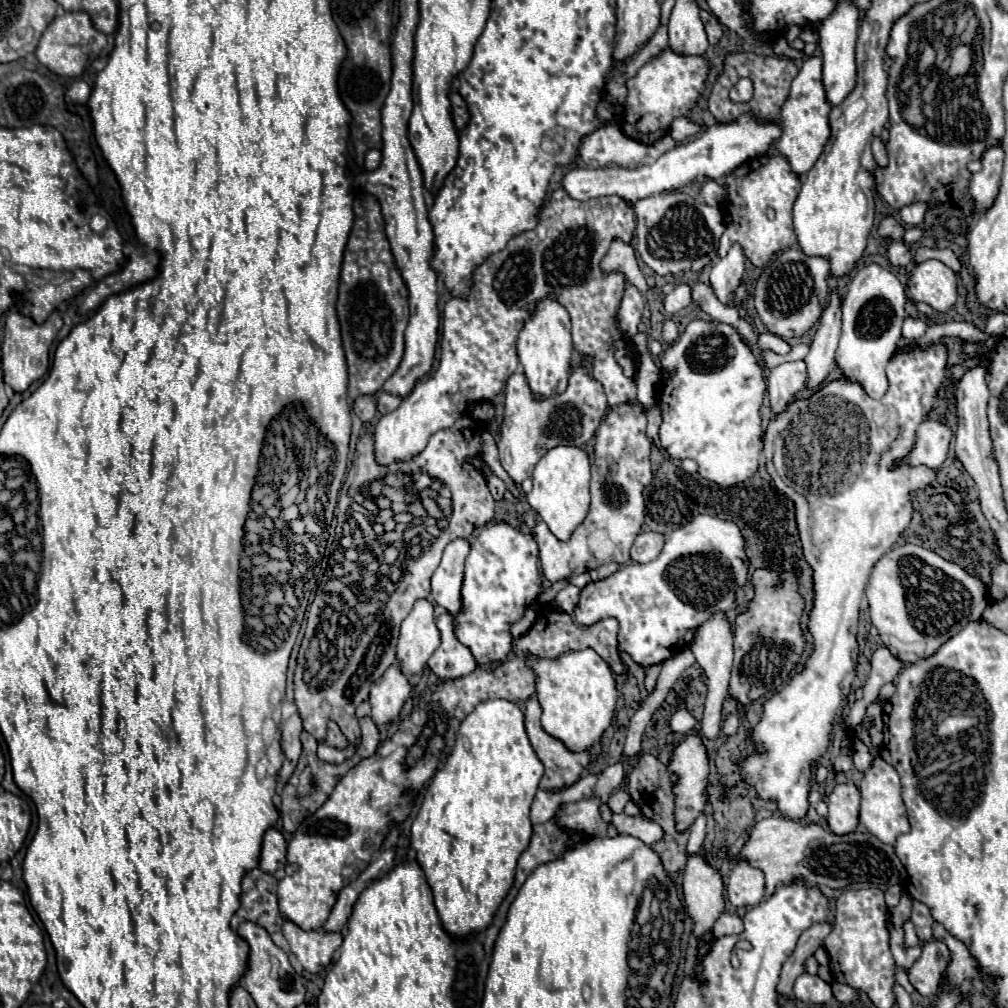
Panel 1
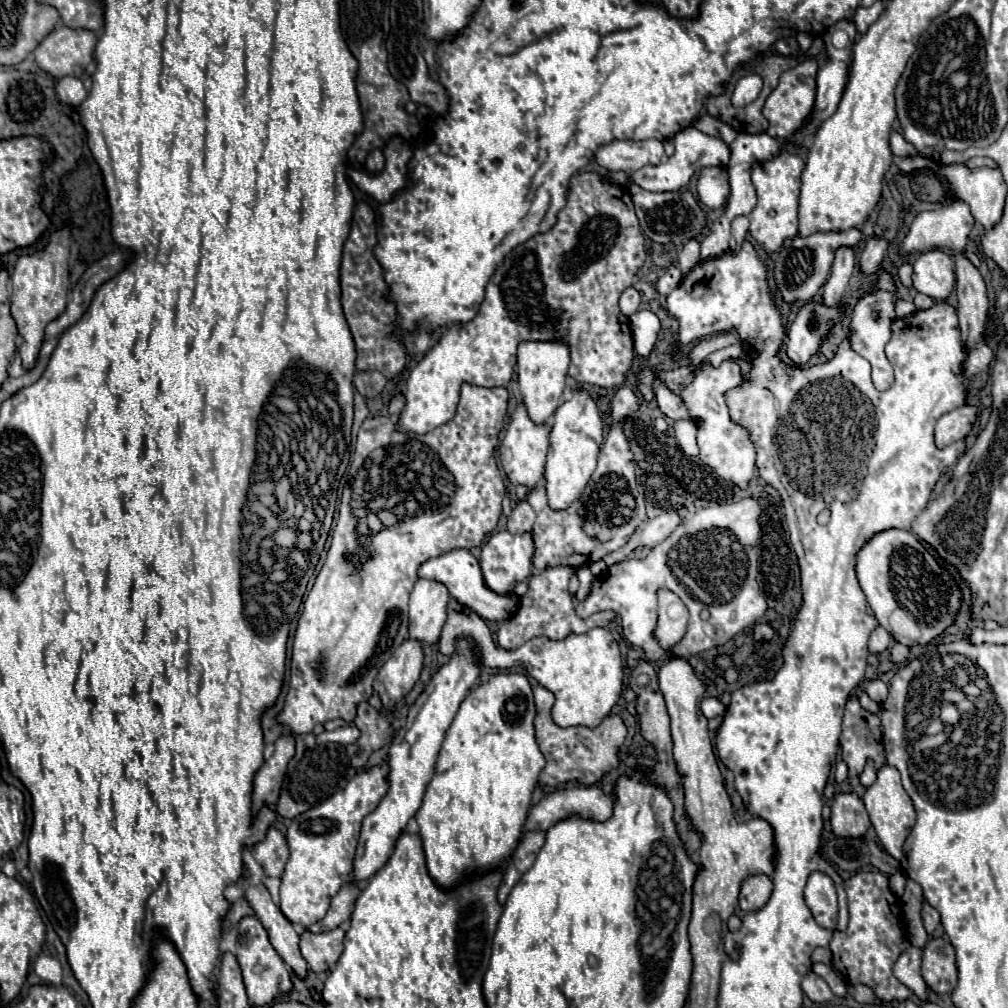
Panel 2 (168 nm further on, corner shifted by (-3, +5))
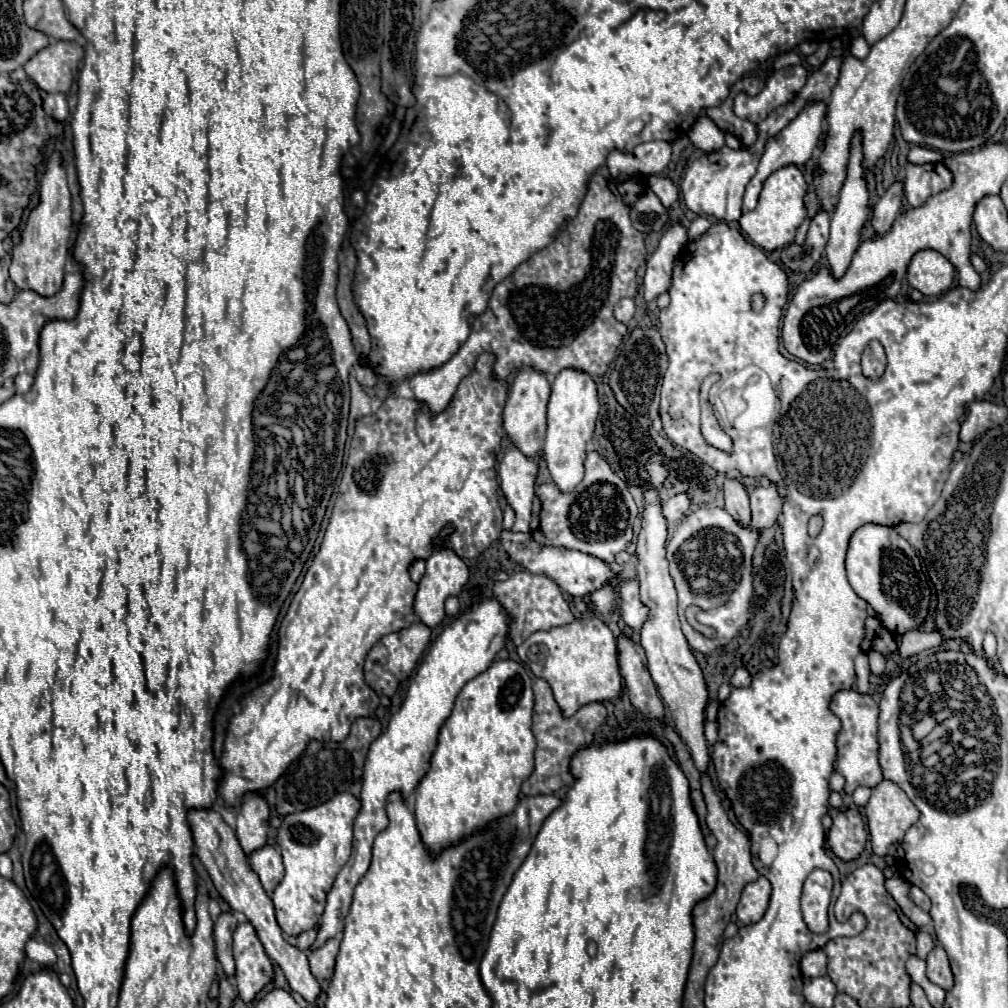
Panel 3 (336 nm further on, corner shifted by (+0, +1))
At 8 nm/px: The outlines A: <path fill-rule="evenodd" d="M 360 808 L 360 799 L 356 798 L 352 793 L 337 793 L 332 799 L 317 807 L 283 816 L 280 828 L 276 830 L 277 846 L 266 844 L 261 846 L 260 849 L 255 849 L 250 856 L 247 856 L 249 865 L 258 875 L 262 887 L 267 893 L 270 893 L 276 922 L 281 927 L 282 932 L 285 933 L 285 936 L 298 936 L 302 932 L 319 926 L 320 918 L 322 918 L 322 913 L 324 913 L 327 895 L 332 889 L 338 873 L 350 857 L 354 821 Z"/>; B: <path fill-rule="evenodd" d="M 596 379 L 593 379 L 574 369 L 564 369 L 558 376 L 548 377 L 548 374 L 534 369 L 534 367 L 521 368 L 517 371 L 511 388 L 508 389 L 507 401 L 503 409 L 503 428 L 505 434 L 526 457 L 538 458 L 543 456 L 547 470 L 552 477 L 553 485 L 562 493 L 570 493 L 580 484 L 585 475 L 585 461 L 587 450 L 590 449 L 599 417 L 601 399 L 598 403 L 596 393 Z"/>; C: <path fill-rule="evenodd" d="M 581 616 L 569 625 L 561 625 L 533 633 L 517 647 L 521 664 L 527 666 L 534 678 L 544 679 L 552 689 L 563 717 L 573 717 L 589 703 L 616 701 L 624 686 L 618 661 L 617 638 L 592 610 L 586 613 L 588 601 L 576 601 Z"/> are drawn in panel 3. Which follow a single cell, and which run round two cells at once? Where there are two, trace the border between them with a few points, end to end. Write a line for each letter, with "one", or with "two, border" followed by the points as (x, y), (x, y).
A: two, border (277, 845), (282, 858), (284, 873), (271, 893)
B: two, border (552, 379), (550, 382), (551, 392), (546, 406), (546, 429), (541, 455)
C: one

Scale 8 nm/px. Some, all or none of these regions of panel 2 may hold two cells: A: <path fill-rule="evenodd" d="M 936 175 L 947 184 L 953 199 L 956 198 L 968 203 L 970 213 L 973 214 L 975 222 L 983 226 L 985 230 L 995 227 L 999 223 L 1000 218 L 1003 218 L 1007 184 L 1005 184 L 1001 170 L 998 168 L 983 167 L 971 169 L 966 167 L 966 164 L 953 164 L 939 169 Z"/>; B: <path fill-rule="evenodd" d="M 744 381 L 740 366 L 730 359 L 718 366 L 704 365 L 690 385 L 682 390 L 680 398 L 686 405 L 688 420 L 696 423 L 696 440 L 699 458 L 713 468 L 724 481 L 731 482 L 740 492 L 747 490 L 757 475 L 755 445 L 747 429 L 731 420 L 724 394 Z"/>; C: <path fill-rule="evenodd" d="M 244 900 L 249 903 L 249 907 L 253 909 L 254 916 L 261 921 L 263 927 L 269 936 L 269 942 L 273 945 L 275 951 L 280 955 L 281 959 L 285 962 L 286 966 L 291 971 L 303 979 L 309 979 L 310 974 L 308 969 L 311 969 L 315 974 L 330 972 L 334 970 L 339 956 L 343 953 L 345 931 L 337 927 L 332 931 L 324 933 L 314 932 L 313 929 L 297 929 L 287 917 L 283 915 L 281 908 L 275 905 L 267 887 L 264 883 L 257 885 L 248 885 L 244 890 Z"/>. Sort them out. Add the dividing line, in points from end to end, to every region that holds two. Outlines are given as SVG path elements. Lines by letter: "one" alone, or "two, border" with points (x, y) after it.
A: one
B: one
C: two, border (300, 931), (299, 949), (302, 958), (309, 968)

